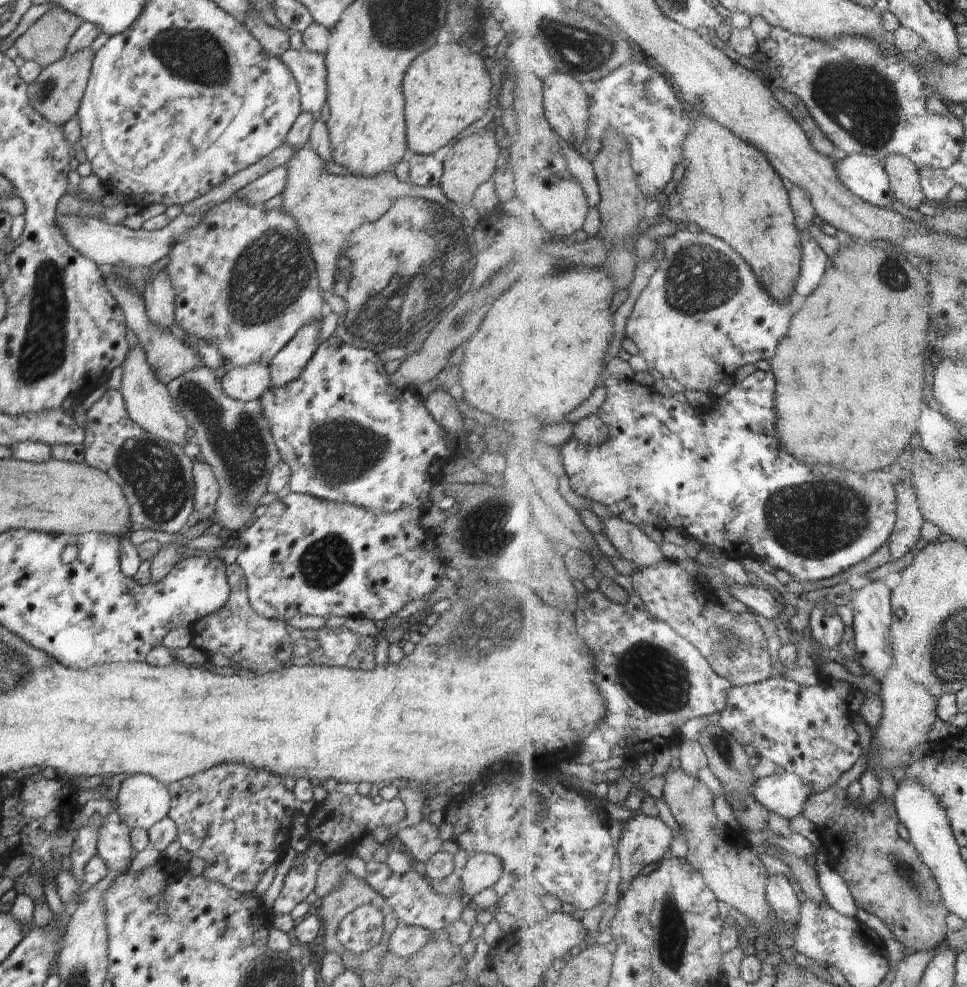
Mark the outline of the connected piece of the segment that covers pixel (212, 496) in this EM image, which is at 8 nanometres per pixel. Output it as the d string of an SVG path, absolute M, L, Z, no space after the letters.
M194 460L192 474L195 482L194 512L198 519L210 521L216 514L219 484L210 466L204 462Z

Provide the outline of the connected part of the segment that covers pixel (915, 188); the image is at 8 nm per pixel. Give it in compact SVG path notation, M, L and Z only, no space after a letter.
M892 155L886 162L895 189L895 198L911 208L920 208L927 194L921 177L921 168L907 156Z

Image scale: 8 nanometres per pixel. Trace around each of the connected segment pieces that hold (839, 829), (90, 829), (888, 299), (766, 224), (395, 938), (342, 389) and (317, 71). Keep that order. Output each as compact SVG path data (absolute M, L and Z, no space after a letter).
M835 784L816 793L806 806L804 815L815 823L822 845L820 848L828 852L834 869L848 881L860 908L877 915L892 930L895 938L912 953L940 947L946 942L951 933L946 918L951 910L944 900L939 880L928 863L924 862L918 847L900 837L902 820L894 798L887 799L881 794L873 803L865 803L860 796L853 801L846 788L840 790L840 786Z
M94 814L88 821L88 824L76 832L76 838L72 845L70 862L71 873L73 877L78 881L78 884L83 882L83 872L86 868L86 863L97 855L97 826L103 821L100 814Z
M855 240L851 245L841 247L838 254L830 257L828 263L828 274L824 278L824 284L820 286L820 290L816 290L810 298L808 298L808 306L804 308L802 316L804 320L794 318L792 328L788 338L784 340L784 346L780 346L780 352L772 360L772 370L778 376L780 382L780 394L777 394L777 405L781 412L780 432L783 438L783 445L796 455L796 458L804 458L804 462L808 464L842 464L848 466L850 470L856 472L872 472L872 470L884 470L892 466L895 460L908 448L914 434L919 430L919 420L922 414L922 404L926 398L926 352L928 352L928 338L930 338L930 318L932 310L932 292L931 285L928 286L926 278L922 276L922 272L917 266L914 266L910 260L907 260L902 254L895 253L885 243L862 242Z
M702 112L700 117L684 141L688 154L683 162L684 165L692 162L692 168L698 174L692 174L692 170L690 174L687 172L684 180L661 205L658 221L695 222L726 242L732 242L732 246L736 246L756 270L763 287L777 301L784 302L792 298L803 276L802 240L805 236L797 225L791 191L786 188L783 176L758 147L736 136L710 115Z
M399 924L392 931L387 945L395 957L411 958L430 940L431 935L428 929Z
M333 334L318 345L316 352L300 374L300 378L284 386L271 387L258 400L262 404L264 418L267 420L276 448L281 454L281 460L290 467L291 477L286 490L292 493L312 495L335 503L348 503L376 513L393 513L404 507L414 507L424 511L430 504L430 490L435 484L441 483L443 477L446 477L442 469L450 462L450 456L452 456L452 446L449 447L446 444L449 434L432 418L432 415L426 410L424 401L418 398L411 386L397 387L390 383L390 375L384 369L378 352L363 347L361 340L356 340L352 346Z
M291 47L279 56L290 69L300 91L301 107L317 121L320 109L327 101L327 66L325 55L310 51L293 50Z

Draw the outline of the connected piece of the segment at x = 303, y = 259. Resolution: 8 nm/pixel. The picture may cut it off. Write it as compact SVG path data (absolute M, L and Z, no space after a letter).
M230 199L224 203L220 203L206 212L203 221L192 229L185 240L178 242L171 250L170 261L165 271L171 278L173 289L175 290L175 322L185 330L186 334L194 335L209 342L216 347L218 352L223 356L225 362L231 362L234 367L243 367L252 363L264 363L269 365L270 361L276 354L280 352L292 340L300 327L308 323L321 322L323 292L319 287L319 276L312 258L306 237L300 232L294 218L288 213L272 208L270 211L263 207L263 204L251 207L246 201L241 199Z

